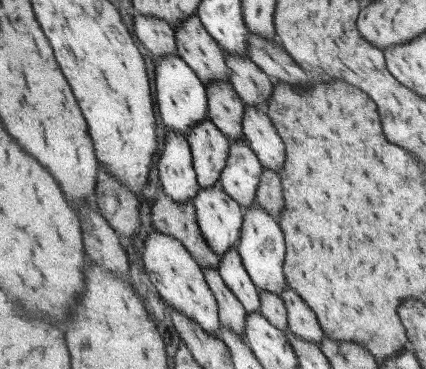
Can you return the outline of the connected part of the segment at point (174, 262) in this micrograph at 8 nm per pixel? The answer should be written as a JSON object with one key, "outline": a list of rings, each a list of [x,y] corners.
{"outline":[[[153,228],[145,240],[143,261],[150,282],[158,290],[167,308],[173,308],[194,323],[202,325],[208,335],[220,339],[219,312],[217,300],[207,285],[203,270],[196,264],[190,253],[180,244],[180,241],[169,234],[162,234]]]}

